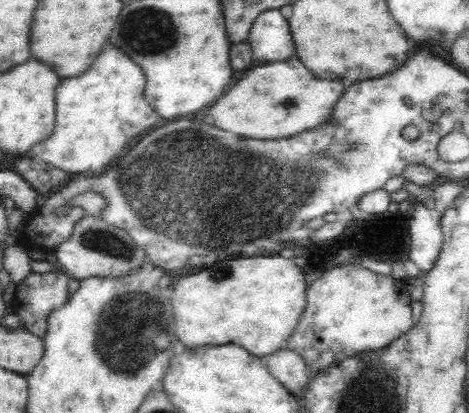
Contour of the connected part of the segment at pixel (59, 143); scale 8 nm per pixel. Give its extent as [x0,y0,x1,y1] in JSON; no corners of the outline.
[28,45,158,174]

